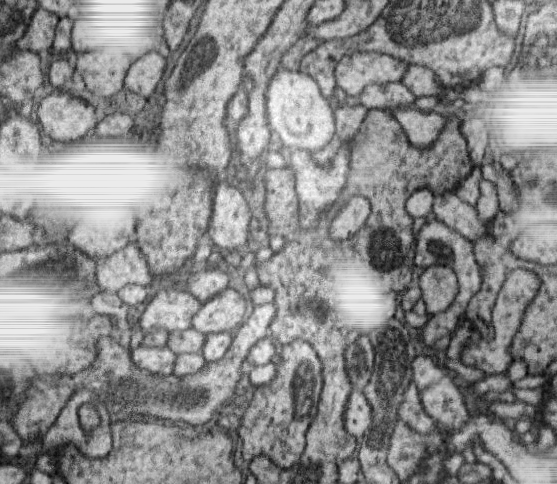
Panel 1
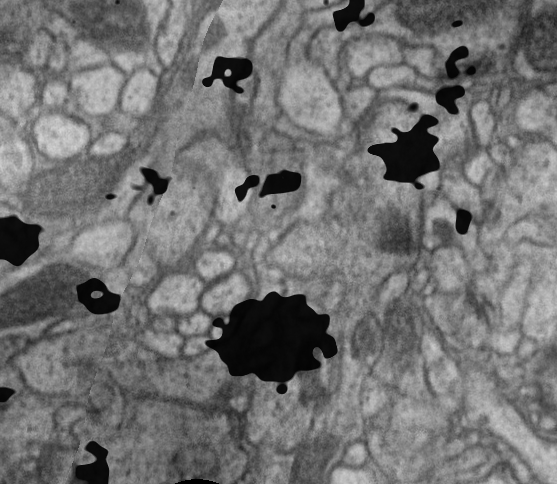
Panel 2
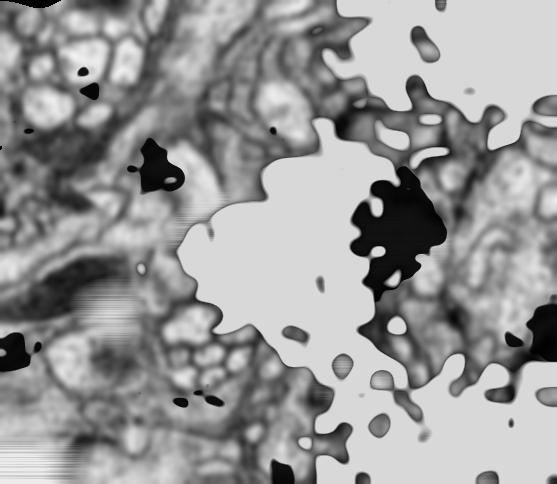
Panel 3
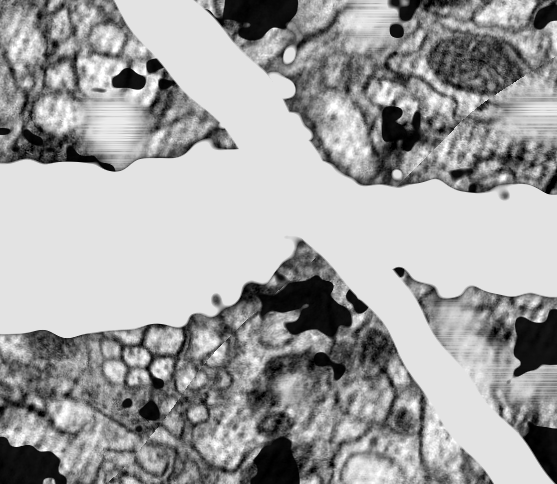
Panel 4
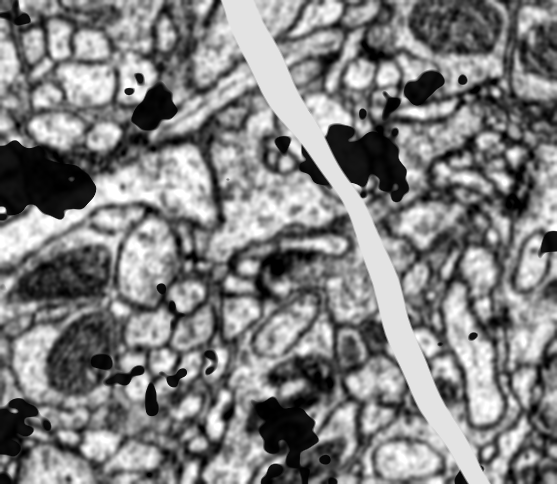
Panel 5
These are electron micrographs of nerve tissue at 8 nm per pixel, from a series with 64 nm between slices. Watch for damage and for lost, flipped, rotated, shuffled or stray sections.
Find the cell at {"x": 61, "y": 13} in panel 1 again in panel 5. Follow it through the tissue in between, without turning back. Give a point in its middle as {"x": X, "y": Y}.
{"x": 58, "y": 32}

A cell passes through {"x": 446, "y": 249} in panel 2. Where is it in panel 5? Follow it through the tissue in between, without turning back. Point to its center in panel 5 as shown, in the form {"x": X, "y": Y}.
{"x": 478, "y": 267}

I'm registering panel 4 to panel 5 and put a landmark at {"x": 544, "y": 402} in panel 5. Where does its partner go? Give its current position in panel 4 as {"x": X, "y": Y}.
{"x": 538, "y": 420}

